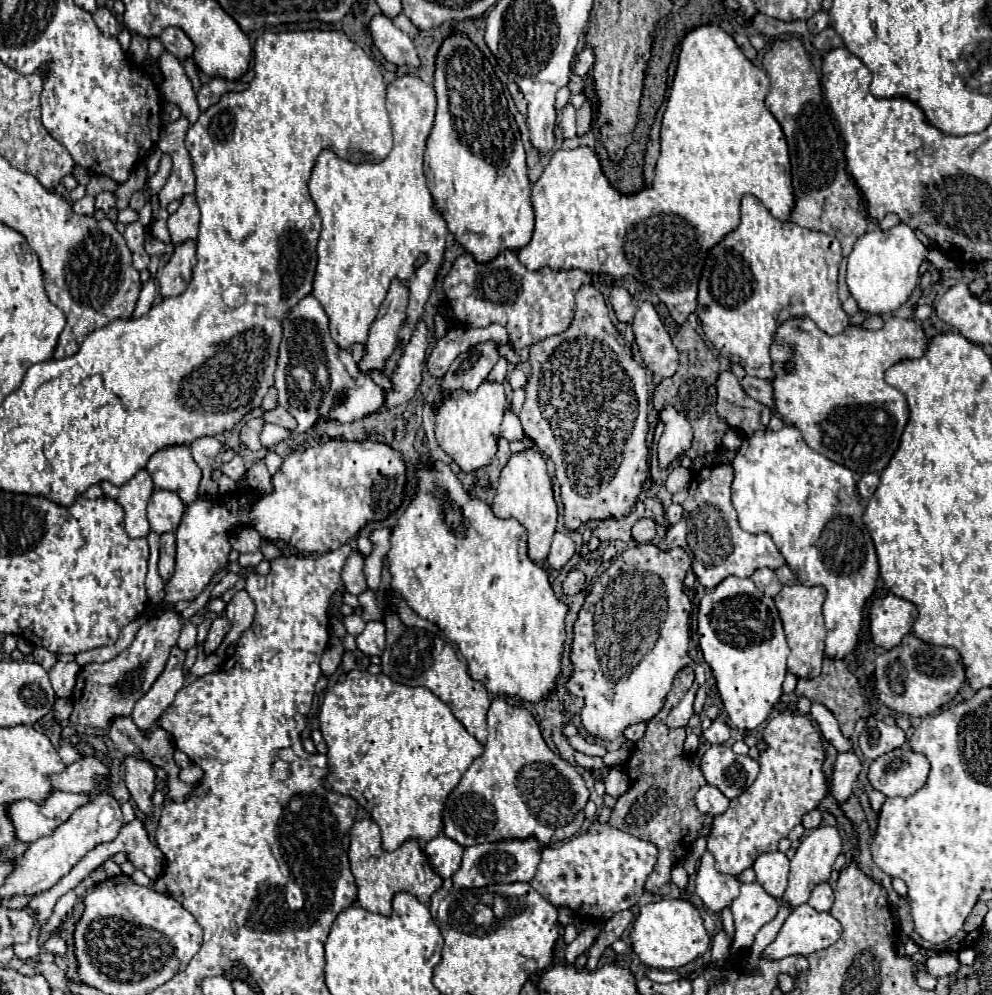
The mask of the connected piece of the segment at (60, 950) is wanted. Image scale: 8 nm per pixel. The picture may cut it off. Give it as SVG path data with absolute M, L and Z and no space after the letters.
M56 929L56 933L44 943L44 951L50 951L50 953L54 953L54 955L64 957L64 953L66 953L66 943L60 939L60 929Z

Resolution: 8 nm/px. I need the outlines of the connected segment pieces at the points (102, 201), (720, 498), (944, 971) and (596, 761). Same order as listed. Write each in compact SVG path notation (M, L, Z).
M104 191L104 193L100 193L100 195L96 195L96 209L102 209L104 213L110 209L110 207L114 207L116 205L116 195L114 193L108 193L108 191Z
M730 465L704 467L690 483L690 497L682 503L682 521L672 525L666 533L668 549L684 547L686 539L686 551L692 555L692 571L706 589L714 589L728 575L752 577L752 573L760 567L778 569L784 565L784 557L776 549L770 535L752 535L740 529L736 511L730 503L732 475L734 471Z
M945 953L943 955L932 955L927 957L928 973L932 977L946 977L946 975L954 975L960 969L960 961L958 961L958 953Z
M574 751L574 761L580 765L580 767L586 767L586 769L600 769L604 765L602 757L590 757L590 755L584 755L584 753L578 753Z

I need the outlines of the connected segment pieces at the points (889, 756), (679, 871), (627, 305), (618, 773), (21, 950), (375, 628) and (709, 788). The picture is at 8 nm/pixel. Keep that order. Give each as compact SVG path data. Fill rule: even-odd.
M900 747L872 761L868 781L886 797L906 797L924 785L928 773L930 765L924 755L914 753L908 747Z
M676 863L676 865L672 867L672 873L670 873L670 877L672 877L672 883L676 883L680 889L684 889L684 887L688 885L688 873L684 871L684 867L682 867L680 863Z
M612 287L610 305L612 305L618 321L632 323L634 313L636 313L636 305L632 303L632 297L630 297L630 293L624 287Z
M612 767L610 773L604 777L606 793L612 797L620 797L630 789L630 779L624 767Z
M38 927L32 931L32 937L30 937L30 941L28 943L24 943L24 945L14 945L14 955L20 959L20 961L30 961L32 957L36 957L40 951L42 951L42 947L38 947Z
M368 621L366 629L356 637L358 649L364 651L366 655L382 655L384 651L384 633L386 627L382 621Z
M704 785L704 787L700 787L698 789L698 793L696 793L696 807L702 811L702 813L706 813L706 815L720 815L720 813L724 813L726 809L728 809L728 799L724 797L724 793L720 793L720 789L716 789L714 785Z

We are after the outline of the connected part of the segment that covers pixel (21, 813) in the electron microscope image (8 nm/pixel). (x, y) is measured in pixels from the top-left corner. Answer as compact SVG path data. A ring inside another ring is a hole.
M54 789L44 805L36 805L34 801L14 801L8 805L8 817L14 825L16 839L32 843L50 835L84 803L88 803L88 795L84 793L74 795Z

